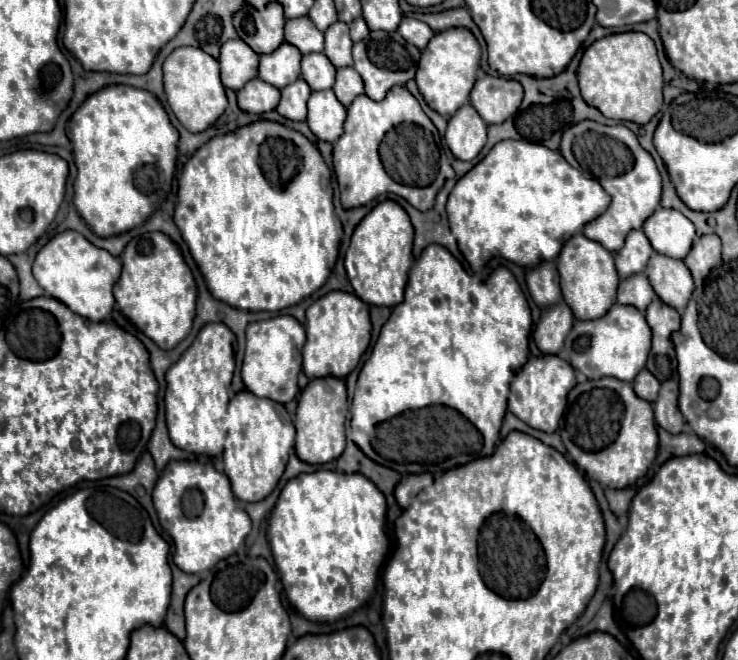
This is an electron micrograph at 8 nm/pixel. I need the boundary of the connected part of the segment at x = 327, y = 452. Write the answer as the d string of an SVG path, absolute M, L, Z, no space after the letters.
M339 378L311 380L301 392L295 414L295 452L307 464L327 464L339 458L345 450L345 414L347 414L347 390Z

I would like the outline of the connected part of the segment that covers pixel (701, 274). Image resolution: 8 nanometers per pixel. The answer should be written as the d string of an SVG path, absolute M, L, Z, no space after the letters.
M707 234L707 236L695 238L695 244L683 262L691 270L691 274L697 282L705 280L705 276L721 264L721 240L719 240L719 236Z

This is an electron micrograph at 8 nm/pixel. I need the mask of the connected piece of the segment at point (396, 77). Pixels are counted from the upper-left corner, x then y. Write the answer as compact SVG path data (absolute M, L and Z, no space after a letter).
M371 32L365 40L353 46L353 60L355 60L353 68L365 82L365 94L371 100L379 102L385 98L387 90L391 90L393 86L403 86L405 82L415 78L419 56L421 56L419 48L405 42L399 36L399 32Z

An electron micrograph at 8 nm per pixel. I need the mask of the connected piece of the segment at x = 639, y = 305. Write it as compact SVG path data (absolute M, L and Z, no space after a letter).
M631 276L627 280L621 280L617 290L617 302L625 306L635 306L639 312L645 312L645 308L655 298L655 292L647 280L647 276Z

